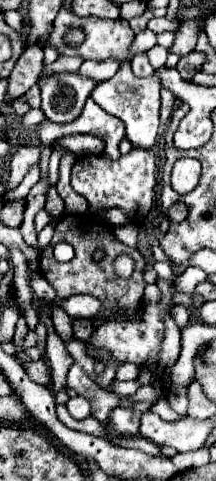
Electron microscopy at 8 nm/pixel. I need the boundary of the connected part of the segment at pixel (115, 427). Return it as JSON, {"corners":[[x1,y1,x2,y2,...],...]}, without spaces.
{"corners":[[136,402,133,410,114,408,106,420,106,430,114,436,136,436,138,434,138,414,143,414,150,409,150,403]]}

